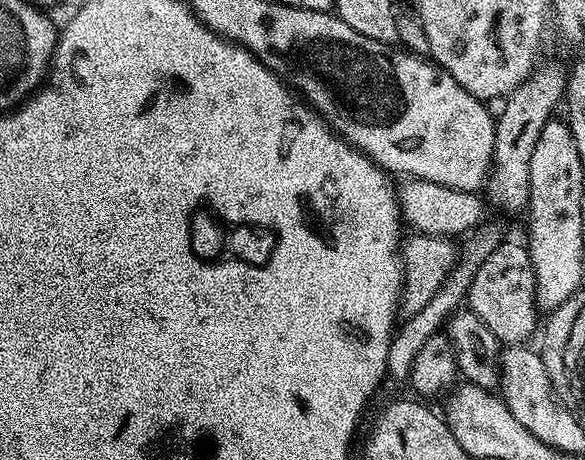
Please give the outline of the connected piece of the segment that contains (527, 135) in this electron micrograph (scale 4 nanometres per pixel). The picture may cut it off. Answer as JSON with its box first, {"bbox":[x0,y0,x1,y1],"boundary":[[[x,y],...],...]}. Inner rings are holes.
{"bbox":[486,66,565,212],"boundary":[[[537,66],[536,70],[518,89],[503,100],[504,108],[495,116],[496,136],[492,154],[492,170],[486,180],[486,199],[489,204],[504,211],[520,212],[527,208],[530,193],[530,157],[543,127],[553,118],[552,110],[564,98],[565,68]]]}

